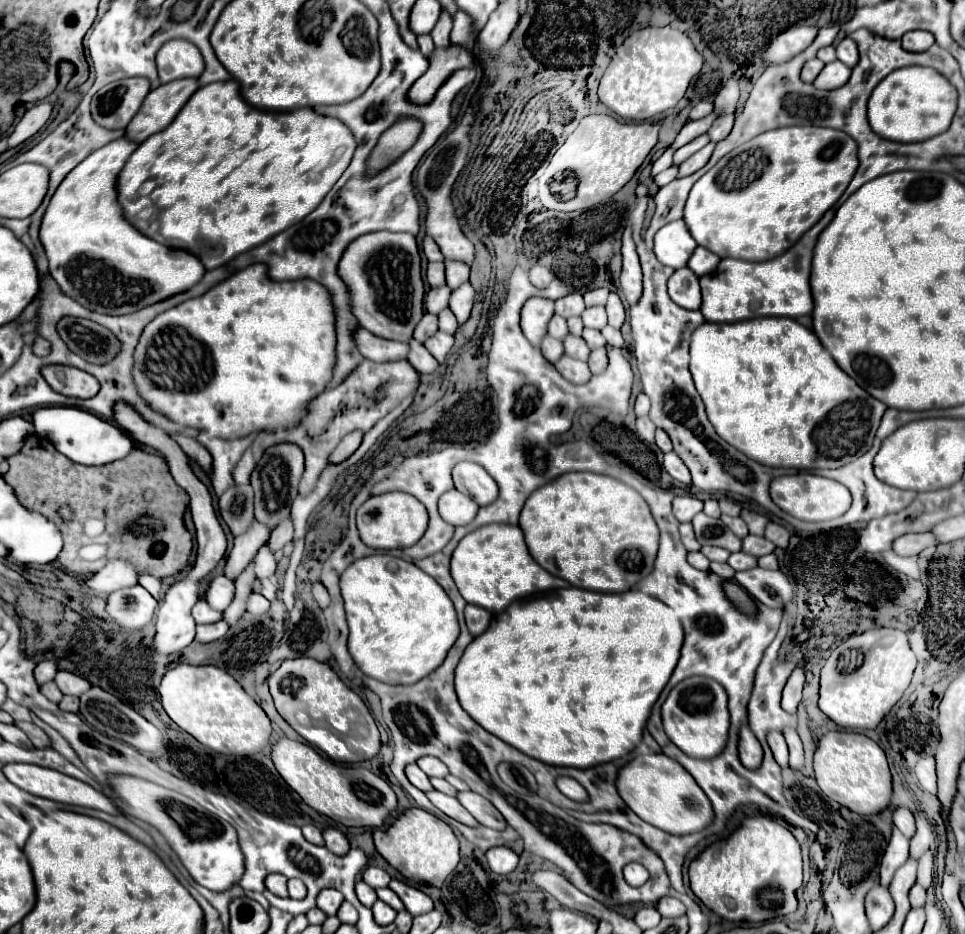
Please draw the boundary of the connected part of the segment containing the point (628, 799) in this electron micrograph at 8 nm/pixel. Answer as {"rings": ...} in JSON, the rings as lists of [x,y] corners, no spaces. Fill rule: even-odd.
{"rings":[[[666,754],[636,756],[618,772],[616,788],[620,798],[634,814],[668,834],[694,834],[710,826],[710,822],[714,820],[714,810],[704,790],[676,760],[668,758]]]}

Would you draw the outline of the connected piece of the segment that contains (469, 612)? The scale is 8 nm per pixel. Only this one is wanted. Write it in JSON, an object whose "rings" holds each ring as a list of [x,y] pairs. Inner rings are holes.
{"rings":[[[466,604],[466,608],[464,608],[464,618],[466,618],[466,626],[468,626],[470,634],[472,634],[472,636],[480,636],[480,634],[488,628],[488,624],[490,624],[490,620],[492,620],[492,614],[490,614],[488,610],[480,608],[480,606]]]}

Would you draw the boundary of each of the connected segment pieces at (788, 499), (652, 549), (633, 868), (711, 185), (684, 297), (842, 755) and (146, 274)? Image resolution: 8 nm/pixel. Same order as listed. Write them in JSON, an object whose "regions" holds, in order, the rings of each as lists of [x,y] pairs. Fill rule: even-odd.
{"regions":[[[[808,472],[774,478],[770,484],[770,494],[772,494],[774,504],[778,504],[786,514],[790,514],[798,520],[806,520],[806,522],[822,522],[822,520],[838,518],[838,516],[846,514],[852,504],[852,496],[846,486],[842,486],[836,480],[808,474]]],[[[568,472],[568,474],[562,474],[556,480],[548,482],[546,486],[538,488],[536,492],[532,492],[530,498],[526,500],[524,508],[522,508],[522,514],[520,514],[520,528],[524,532],[524,538],[526,538],[526,544],[530,548],[532,558],[544,570],[548,570],[552,576],[568,580],[572,586],[586,588],[586,590],[598,590],[598,592],[626,592],[626,590],[630,590],[638,580],[642,580],[644,576],[650,574],[650,570],[654,566],[654,560],[656,560],[656,552],[658,552],[658,526],[656,526],[656,522],[650,514],[650,508],[648,508],[646,500],[634,488],[630,488],[628,484],[624,484],[616,478],[604,476],[604,474],[594,474],[594,472]]],[[[632,862],[632,864],[628,864],[628,866],[624,868],[624,878],[626,878],[626,882],[632,884],[632,886],[642,886],[648,876],[650,876],[650,874],[648,874],[648,870],[646,870],[642,864]]],[[[820,126],[768,130],[726,154],[692,186],[684,222],[694,240],[720,258],[764,262],[794,246],[838,202],[856,168],[856,142],[842,130]]],[[[690,268],[676,270],[668,280],[668,294],[678,306],[686,310],[698,310],[702,300],[698,276]]],[[[828,732],[820,738],[814,754],[814,774],[822,794],[856,814],[880,814],[890,806],[892,774],[884,750],[864,734]]],[[[118,138],[92,152],[54,192],[40,224],[40,242],[50,262],[50,274],[64,294],[118,290],[118,294],[170,298],[196,286],[206,268],[186,250],[162,246],[140,234],[116,204],[116,176],[136,144]]]]}

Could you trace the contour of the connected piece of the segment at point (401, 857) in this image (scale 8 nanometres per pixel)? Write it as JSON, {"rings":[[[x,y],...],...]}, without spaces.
{"rings":[[[408,808],[402,816],[394,820],[388,830],[374,830],[376,850],[386,858],[386,862],[396,868],[404,878],[412,882],[428,882],[430,886],[442,886],[448,874],[460,862],[460,842],[452,828],[422,808]]]}

